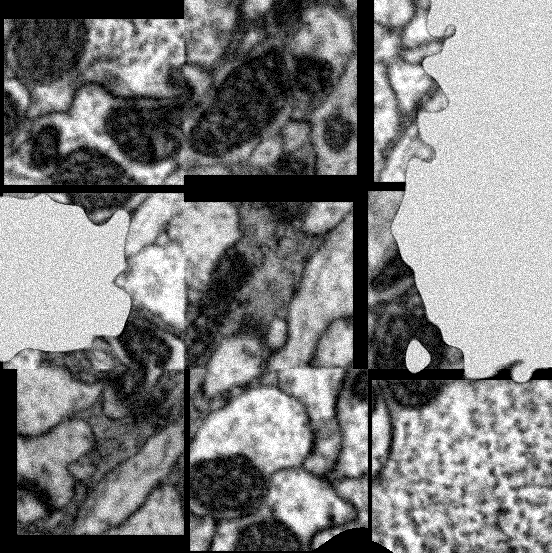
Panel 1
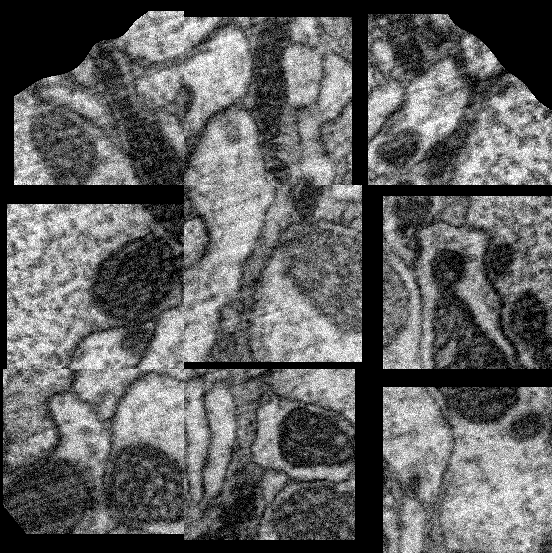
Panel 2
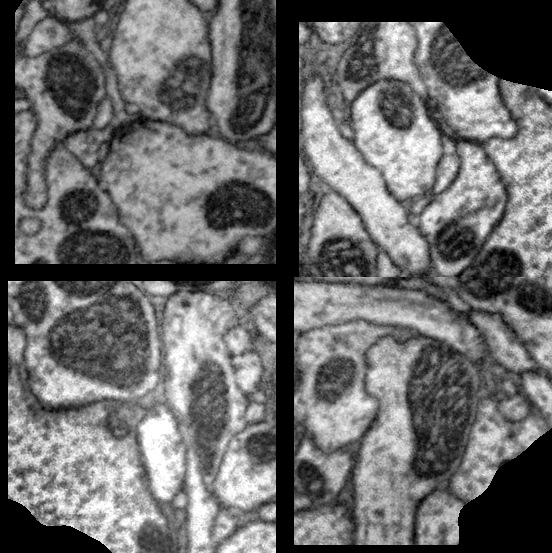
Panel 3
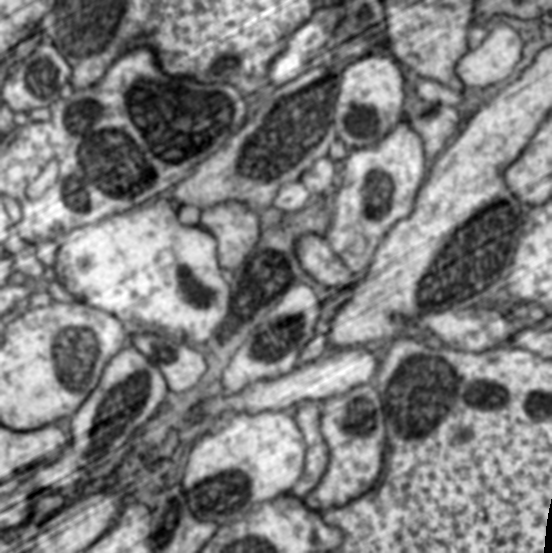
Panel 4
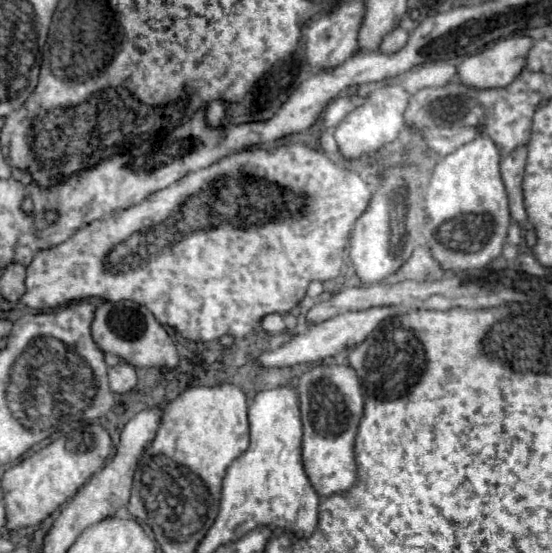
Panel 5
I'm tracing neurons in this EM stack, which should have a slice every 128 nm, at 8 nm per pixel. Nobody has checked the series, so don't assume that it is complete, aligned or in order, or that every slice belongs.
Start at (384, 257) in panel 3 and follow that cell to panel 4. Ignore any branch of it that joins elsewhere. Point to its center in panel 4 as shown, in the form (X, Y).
(315, 349)

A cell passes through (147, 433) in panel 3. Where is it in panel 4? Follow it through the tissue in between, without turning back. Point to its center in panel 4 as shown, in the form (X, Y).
(294, 59)

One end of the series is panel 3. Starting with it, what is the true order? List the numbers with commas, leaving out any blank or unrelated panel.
3, 4, 1, 2, 5

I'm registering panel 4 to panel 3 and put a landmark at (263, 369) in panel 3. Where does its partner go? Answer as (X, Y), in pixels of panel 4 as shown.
(313, 192)

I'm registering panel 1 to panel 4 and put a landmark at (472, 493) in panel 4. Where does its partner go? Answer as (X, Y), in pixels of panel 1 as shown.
(480, 461)

